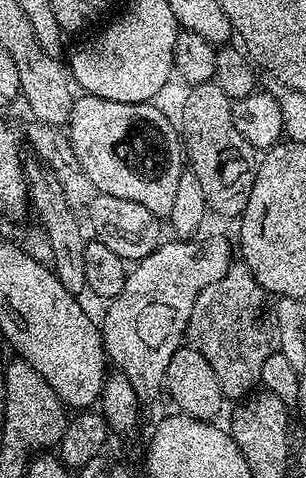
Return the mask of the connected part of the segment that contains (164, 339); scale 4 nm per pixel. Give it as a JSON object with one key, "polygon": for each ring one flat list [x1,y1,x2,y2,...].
{"polygon":[[213,237,201,243,195,243,196,241,188,241,185,239,177,239,174,240,174,242,175,243,168,243,168,241,162,242,150,255,145,256,142,260,134,264,134,267,128,272,125,290,121,291,119,296,112,298,108,302,109,307,100,324,100,333,103,336,103,349,107,353,108,360,118,372,123,373,129,379,131,385,134,387,135,396,143,403,147,403,149,400,153,401,159,395,160,397,162,396,163,388,166,384,169,362,173,359,173,355,182,348,191,313,198,295,200,295,200,292,203,291,205,287,216,283,219,279,223,279,225,273,227,273,233,264,233,258,231,258,231,249,233,253,232,244,230,247,228,241,221,237]]}

